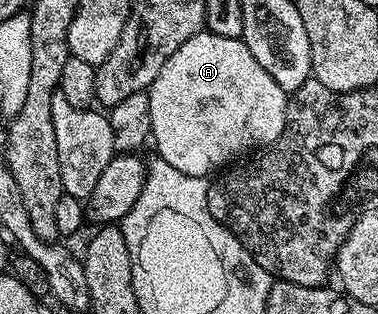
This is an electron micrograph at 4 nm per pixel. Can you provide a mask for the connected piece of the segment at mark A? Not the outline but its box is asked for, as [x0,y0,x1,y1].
[147,31,288,177]

